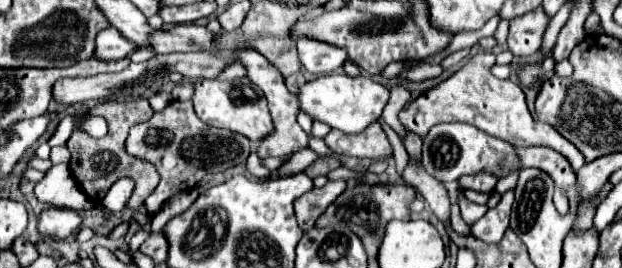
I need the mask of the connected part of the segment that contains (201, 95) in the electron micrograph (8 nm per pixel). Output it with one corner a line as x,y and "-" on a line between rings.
248,77
238,79
238,81
220,81
220,79
210,79
210,81
196,81
194,83
194,97
192,97
196,115
206,123
206,125
216,125
222,129
230,129
234,133
246,135
250,141
258,141
272,129
272,119
264,101
264,93
250,83

